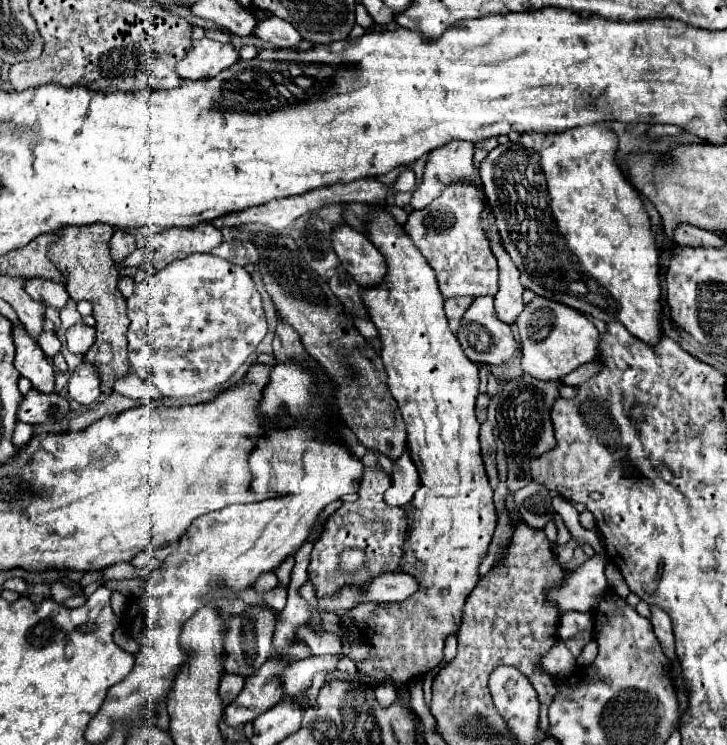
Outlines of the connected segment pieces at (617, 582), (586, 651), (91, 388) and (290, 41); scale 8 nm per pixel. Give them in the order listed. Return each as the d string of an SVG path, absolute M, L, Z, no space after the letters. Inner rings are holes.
M609 563L605 567L605 576L611 588L613 588L616 595L625 599L630 594L630 589L627 586L618 568Z
M592 639L584 649L582 649L582 655L578 657L578 665L586 665L586 663L592 663L594 657L598 655L598 643Z
M80 363L74 373L68 379L68 393L74 401L82 405L92 405L96 403L100 395L100 379L98 373L94 373L94 367L90 363Z
M274 15L258 21L258 25L254 27L252 35L258 37L260 41L268 41L274 47L282 47L282 49L294 47L294 45L298 45L302 41L298 31L290 23L286 23L280 17L274 17Z

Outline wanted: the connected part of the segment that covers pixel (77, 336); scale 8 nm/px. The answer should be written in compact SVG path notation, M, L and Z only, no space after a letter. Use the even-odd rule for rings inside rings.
M78 321L66 331L66 339L68 339L68 349L72 353L86 355L86 349L90 349L90 345L94 343L94 327L88 327L82 321Z

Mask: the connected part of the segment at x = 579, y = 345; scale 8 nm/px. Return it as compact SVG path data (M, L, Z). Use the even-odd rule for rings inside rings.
M536 297L518 317L518 333L522 339L522 369L540 381L558 381L576 367L596 359L598 329L580 311L562 303Z

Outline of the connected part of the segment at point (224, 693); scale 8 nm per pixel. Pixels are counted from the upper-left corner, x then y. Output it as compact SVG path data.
M222 673L222 679L220 679L220 697L222 697L224 705L230 705L230 701L234 701L238 697L242 687L244 687L244 679L240 675Z

